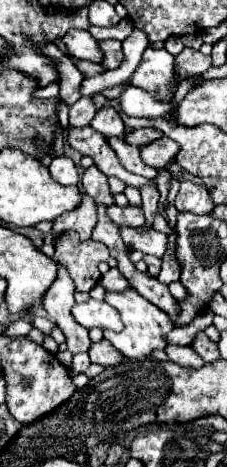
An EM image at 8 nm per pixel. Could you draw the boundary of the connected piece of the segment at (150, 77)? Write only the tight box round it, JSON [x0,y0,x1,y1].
[130,47,202,103]

